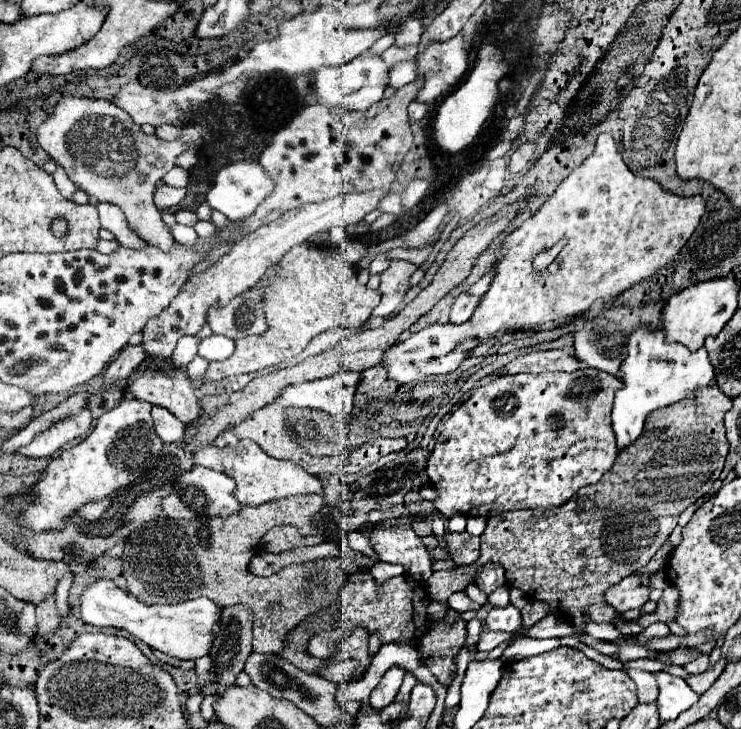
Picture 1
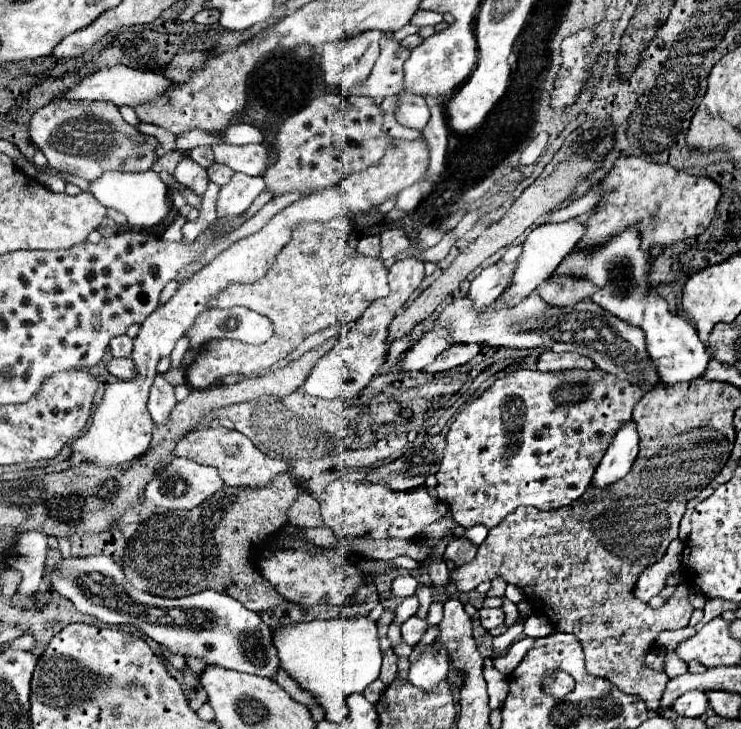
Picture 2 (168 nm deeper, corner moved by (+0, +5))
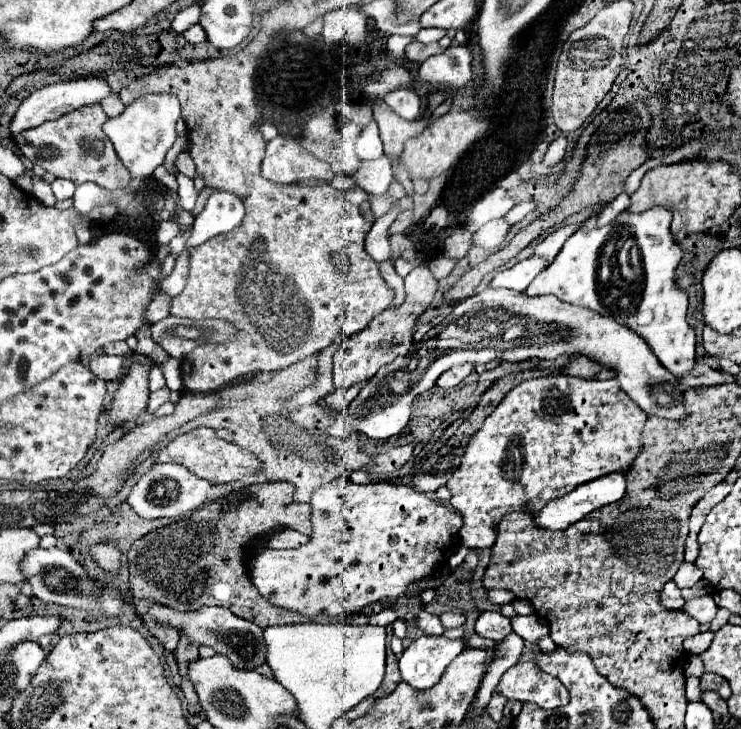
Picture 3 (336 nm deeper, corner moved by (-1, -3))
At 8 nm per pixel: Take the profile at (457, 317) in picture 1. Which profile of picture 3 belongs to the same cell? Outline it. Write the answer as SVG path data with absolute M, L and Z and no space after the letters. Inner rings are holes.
M530 256L528 260L522 260L518 264L514 264L512 268L506 268L502 272L498 272L492 280L490 280L490 288L510 288L516 292L524 292L524 288L546 268L546 262L542 258Z

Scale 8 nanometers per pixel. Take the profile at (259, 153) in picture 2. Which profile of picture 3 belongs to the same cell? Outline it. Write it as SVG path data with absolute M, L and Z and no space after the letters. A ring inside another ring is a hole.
M276 136L266 146L266 156L260 166L260 174L272 182L298 182L304 178L332 180L330 168L314 156L302 152L298 140L288 136Z

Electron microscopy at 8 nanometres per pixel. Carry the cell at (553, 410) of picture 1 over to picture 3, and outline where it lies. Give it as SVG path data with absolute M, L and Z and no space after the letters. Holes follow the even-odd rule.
M550 374L550 376L532 378L532 380L526 380L526 382L518 384L516 388L512 388L502 398L502 402L494 408L494 412L484 420L482 428L472 434L472 438L466 444L460 466L456 468L456 472L452 474L452 478L446 484L446 488L452 492L450 506L456 512L460 512L462 520L464 520L464 526L460 530L460 542L464 546L472 546L472 548L492 548L492 544L496 540L496 526L498 526L498 522L502 520L504 514L510 514L510 512L526 512L526 514L540 512L548 502L570 494L574 488L578 488L584 482L590 482L590 480L594 480L598 476L604 476L604 474L610 474L610 472L618 472L622 468L630 468L632 462L634 462L634 456L640 452L640 432L642 432L642 424L646 422L646 418L648 418L648 414L638 404L634 404L634 400L620 388L616 378L604 380L604 382L594 382L594 380L584 380L584 378L564 376L564 374Z

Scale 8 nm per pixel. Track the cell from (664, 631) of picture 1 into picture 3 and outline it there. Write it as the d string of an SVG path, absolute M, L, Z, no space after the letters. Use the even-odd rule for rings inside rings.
M700 632L696 636L690 636L684 640L684 652L688 656L696 656L700 652L704 652L708 646L710 646L710 640L714 638L712 632Z

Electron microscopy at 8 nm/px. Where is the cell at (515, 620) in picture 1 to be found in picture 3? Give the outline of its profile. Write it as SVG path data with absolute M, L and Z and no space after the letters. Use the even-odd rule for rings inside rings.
M482 612L476 620L476 632L484 638L500 642L506 634L512 632L510 620L500 612Z

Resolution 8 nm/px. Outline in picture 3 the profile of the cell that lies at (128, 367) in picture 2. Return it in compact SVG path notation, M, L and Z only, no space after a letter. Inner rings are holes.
M94 356L90 360L90 370L102 380L120 380L124 372L124 358L122 356Z

